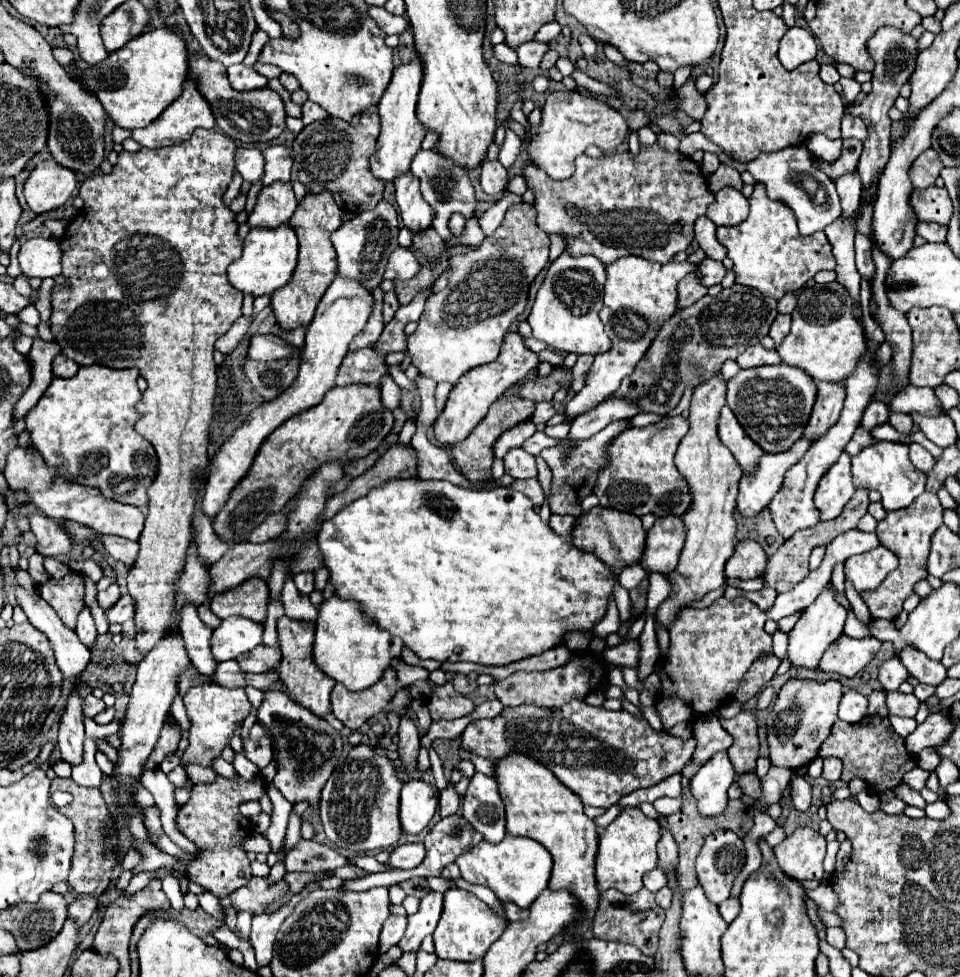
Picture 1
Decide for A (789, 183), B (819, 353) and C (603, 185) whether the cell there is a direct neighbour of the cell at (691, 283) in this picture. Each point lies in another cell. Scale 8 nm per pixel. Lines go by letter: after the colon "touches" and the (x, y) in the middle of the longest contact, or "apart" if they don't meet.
A: apart
B: apart
C: apart

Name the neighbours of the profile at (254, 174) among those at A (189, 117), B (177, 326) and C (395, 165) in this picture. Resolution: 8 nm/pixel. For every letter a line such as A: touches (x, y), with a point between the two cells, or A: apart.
A: apart
B: touches (234, 157)
C: apart

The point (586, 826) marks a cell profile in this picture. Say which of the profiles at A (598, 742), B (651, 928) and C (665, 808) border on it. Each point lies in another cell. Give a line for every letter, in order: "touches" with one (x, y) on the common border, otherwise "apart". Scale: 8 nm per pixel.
A: touches (545, 767)
B: touches (594, 913)
C: apart

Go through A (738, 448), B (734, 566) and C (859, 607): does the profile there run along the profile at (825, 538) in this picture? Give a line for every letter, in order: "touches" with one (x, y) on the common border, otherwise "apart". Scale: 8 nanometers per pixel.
A: apart
B: touches (766, 566)
C: apart

